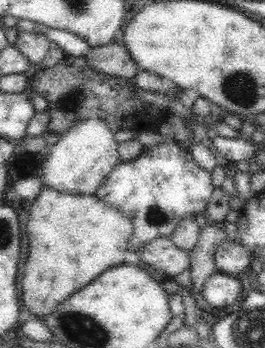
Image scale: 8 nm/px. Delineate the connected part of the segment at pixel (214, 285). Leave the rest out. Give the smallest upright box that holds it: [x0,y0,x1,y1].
[202,271,244,316]

